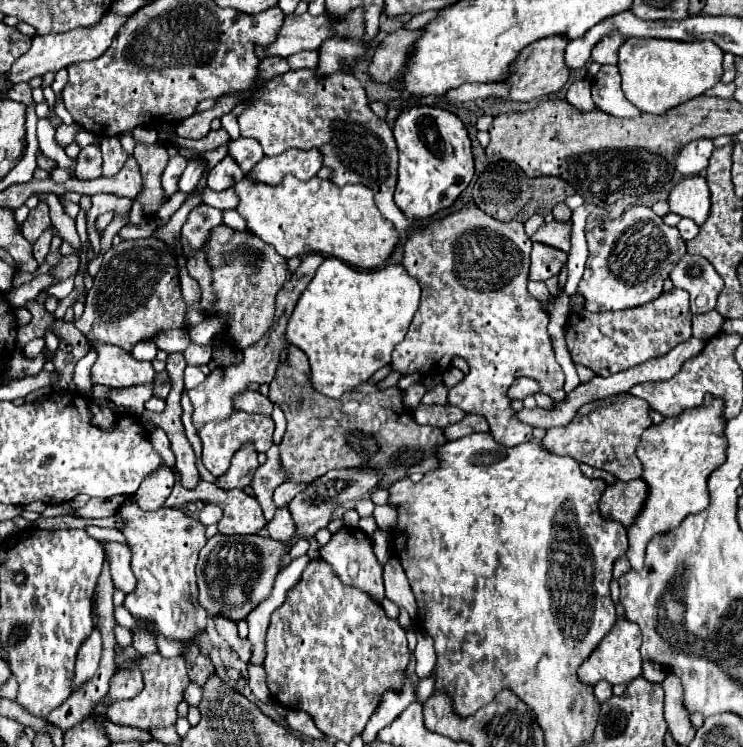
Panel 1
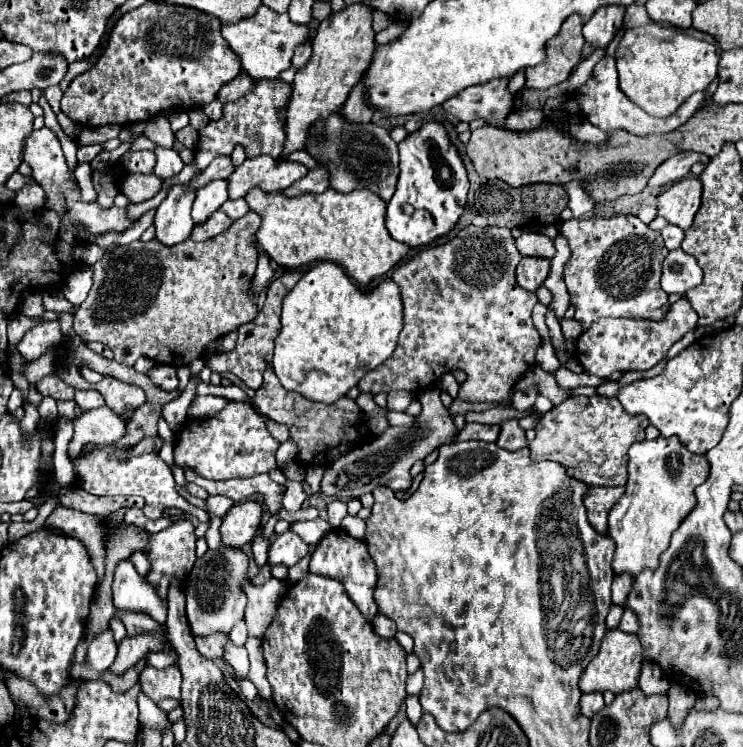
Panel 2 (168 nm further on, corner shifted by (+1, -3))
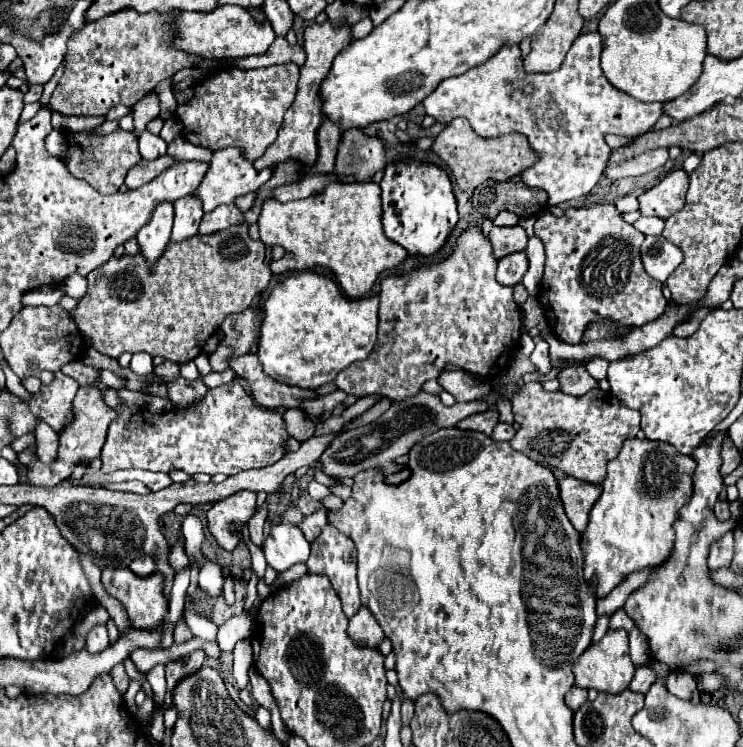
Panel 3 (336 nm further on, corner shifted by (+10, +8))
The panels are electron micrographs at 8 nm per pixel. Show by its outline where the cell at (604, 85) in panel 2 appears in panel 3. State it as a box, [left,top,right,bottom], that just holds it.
[422,31,662,205]

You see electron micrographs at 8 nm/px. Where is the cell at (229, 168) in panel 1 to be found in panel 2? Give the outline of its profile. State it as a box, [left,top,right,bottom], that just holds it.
[193,180,227,222]

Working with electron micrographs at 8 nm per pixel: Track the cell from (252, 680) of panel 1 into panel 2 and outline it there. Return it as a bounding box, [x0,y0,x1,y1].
[223,642,249,678]

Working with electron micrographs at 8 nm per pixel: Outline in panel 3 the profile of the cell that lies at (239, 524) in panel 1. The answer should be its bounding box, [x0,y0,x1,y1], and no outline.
[206,491,256,551]

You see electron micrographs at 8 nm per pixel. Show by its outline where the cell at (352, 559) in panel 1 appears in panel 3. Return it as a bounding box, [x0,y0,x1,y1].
[306,525,360,617]

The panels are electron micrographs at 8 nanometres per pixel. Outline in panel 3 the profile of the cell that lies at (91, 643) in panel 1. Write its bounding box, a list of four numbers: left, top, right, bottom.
[86,625,108,653]

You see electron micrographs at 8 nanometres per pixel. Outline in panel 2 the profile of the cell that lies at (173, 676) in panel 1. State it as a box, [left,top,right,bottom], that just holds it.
[139,666,181,702]

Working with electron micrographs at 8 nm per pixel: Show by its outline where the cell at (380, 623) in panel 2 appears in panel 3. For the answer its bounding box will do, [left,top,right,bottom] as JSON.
[348,607,384,649]

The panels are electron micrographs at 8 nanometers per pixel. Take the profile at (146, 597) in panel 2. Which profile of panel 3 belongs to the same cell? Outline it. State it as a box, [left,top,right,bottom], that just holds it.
[102,569,168,631]

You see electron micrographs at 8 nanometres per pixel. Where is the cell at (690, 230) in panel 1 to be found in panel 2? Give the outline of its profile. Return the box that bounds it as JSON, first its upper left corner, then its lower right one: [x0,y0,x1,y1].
[661,224,685,250]

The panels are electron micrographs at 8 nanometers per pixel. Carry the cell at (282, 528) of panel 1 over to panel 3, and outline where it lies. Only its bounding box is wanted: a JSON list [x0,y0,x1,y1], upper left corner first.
[264,523,310,573]

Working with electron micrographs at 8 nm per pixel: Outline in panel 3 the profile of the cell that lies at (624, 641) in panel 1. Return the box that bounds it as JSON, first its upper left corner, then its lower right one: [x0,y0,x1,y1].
[574,629,636,695]

